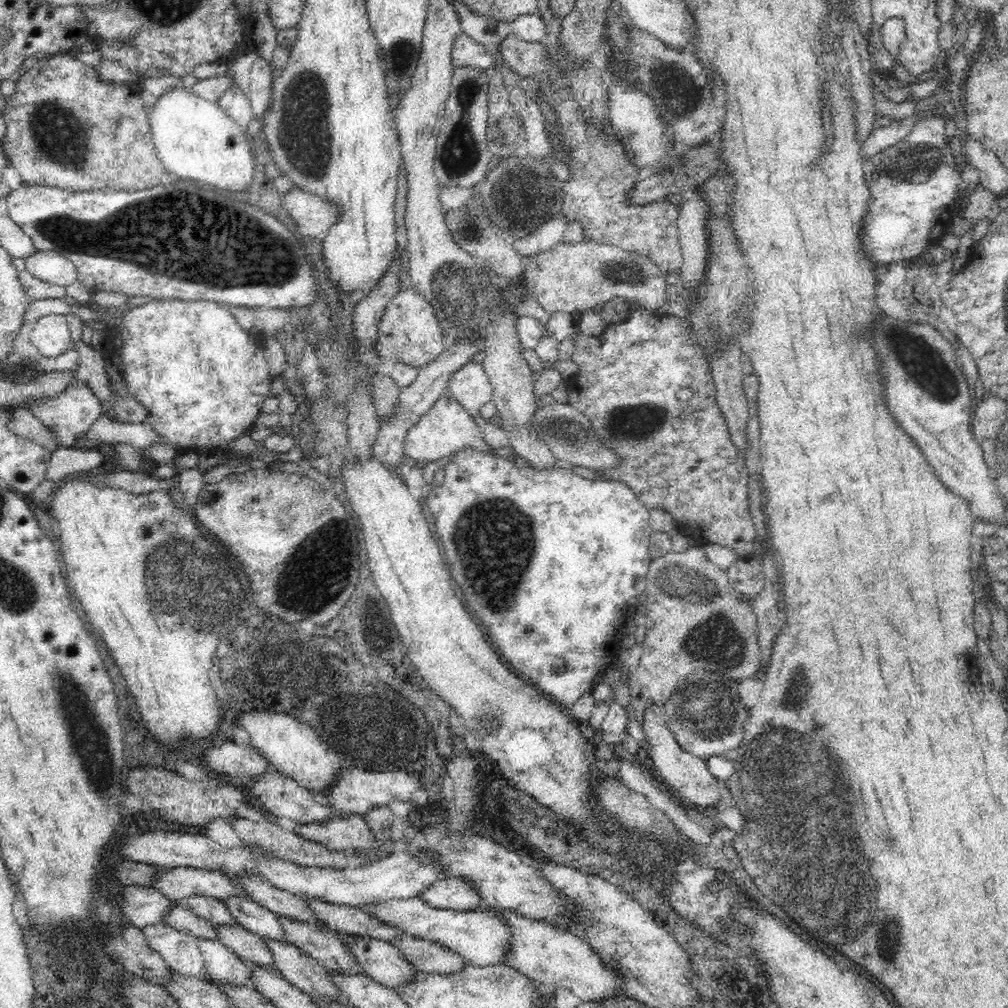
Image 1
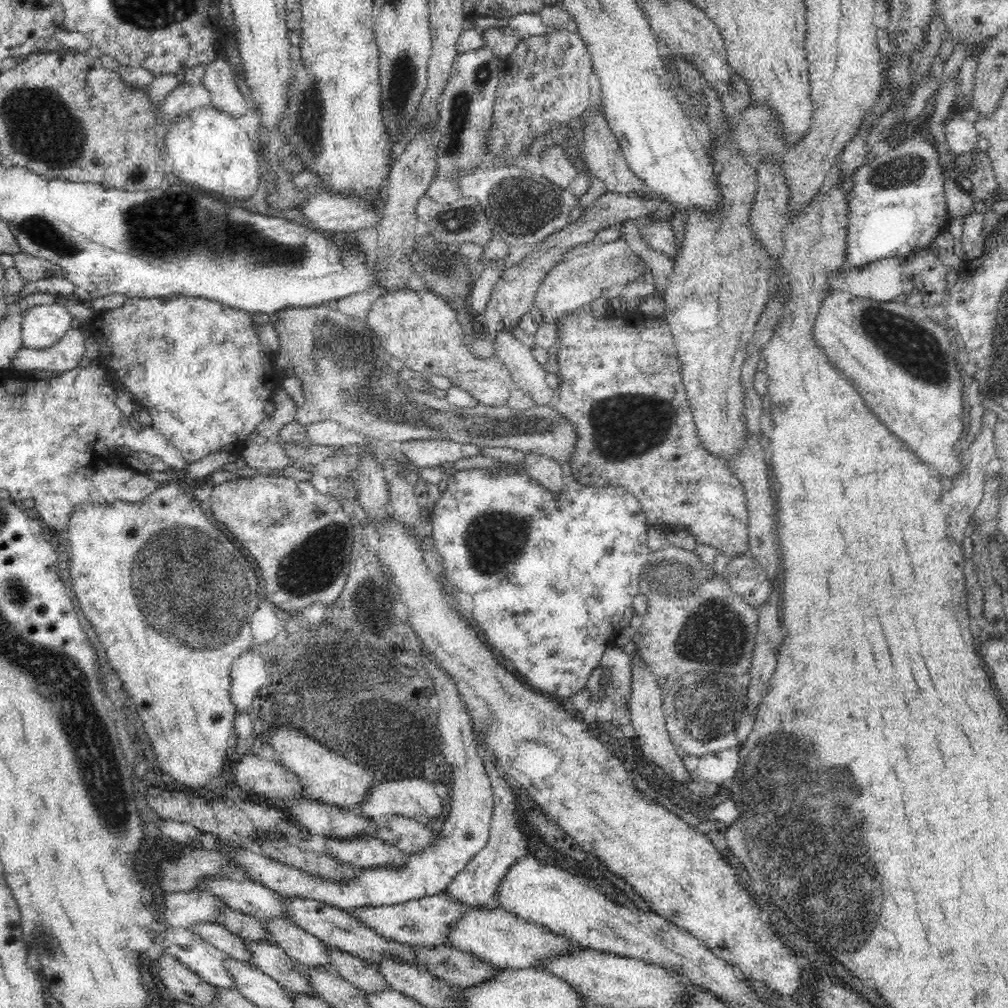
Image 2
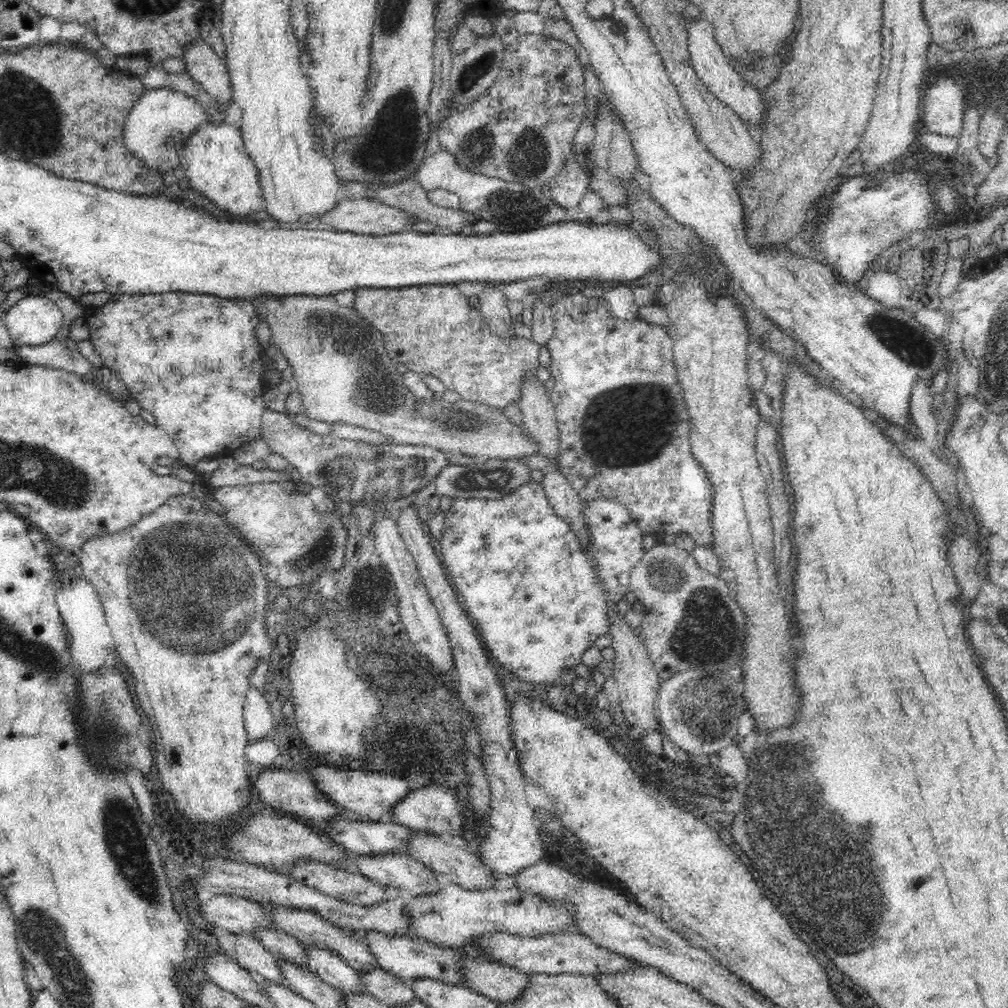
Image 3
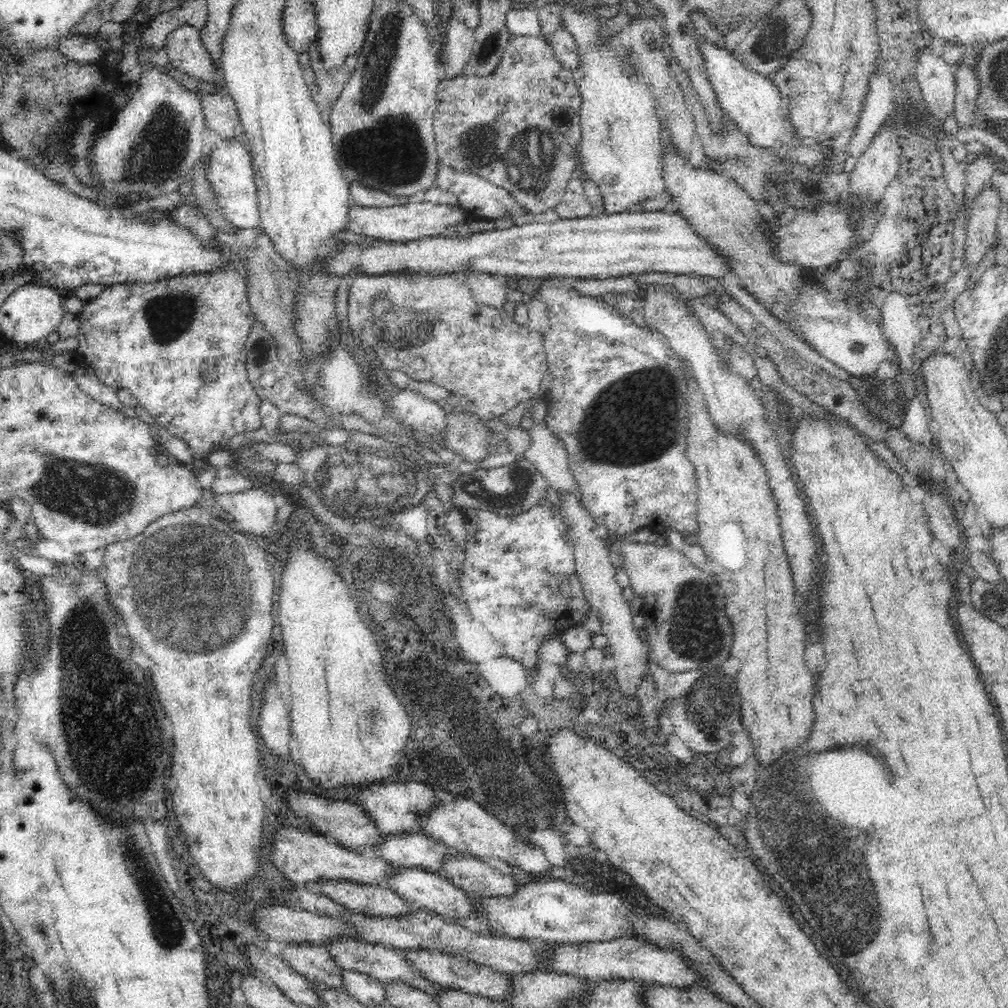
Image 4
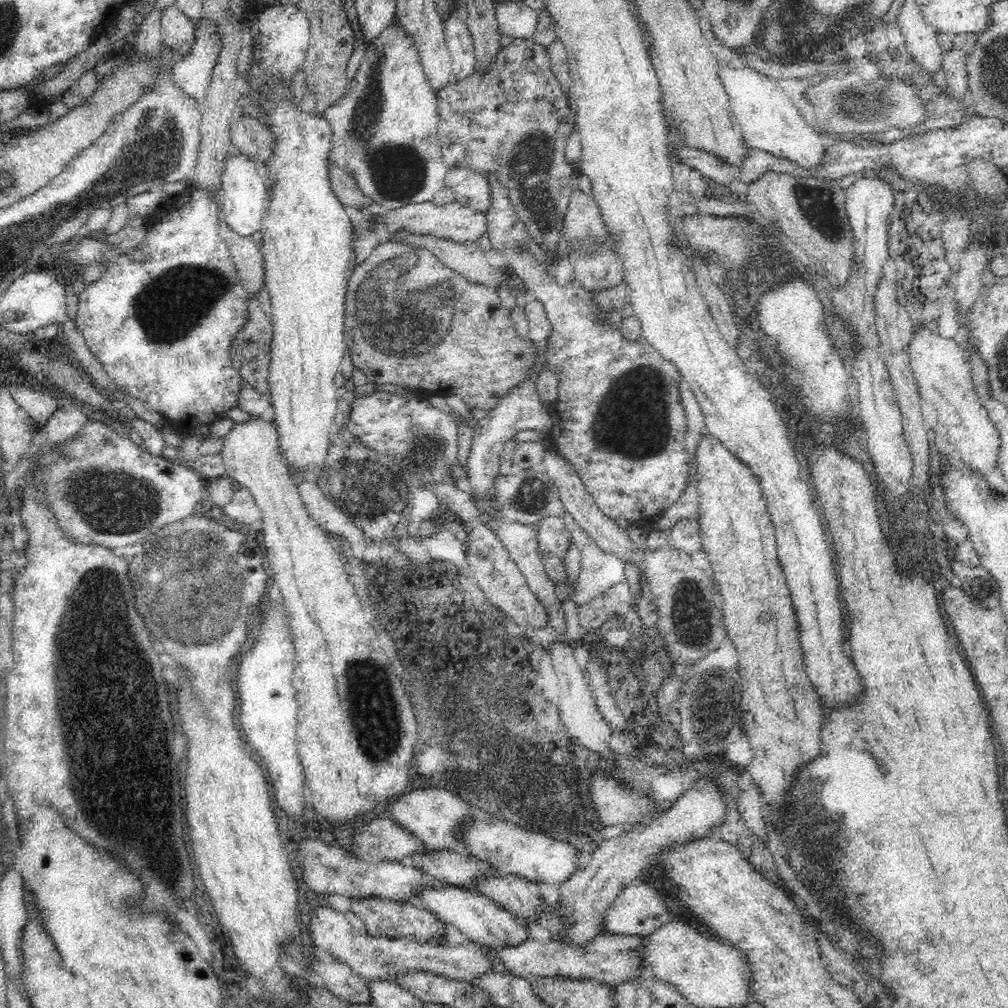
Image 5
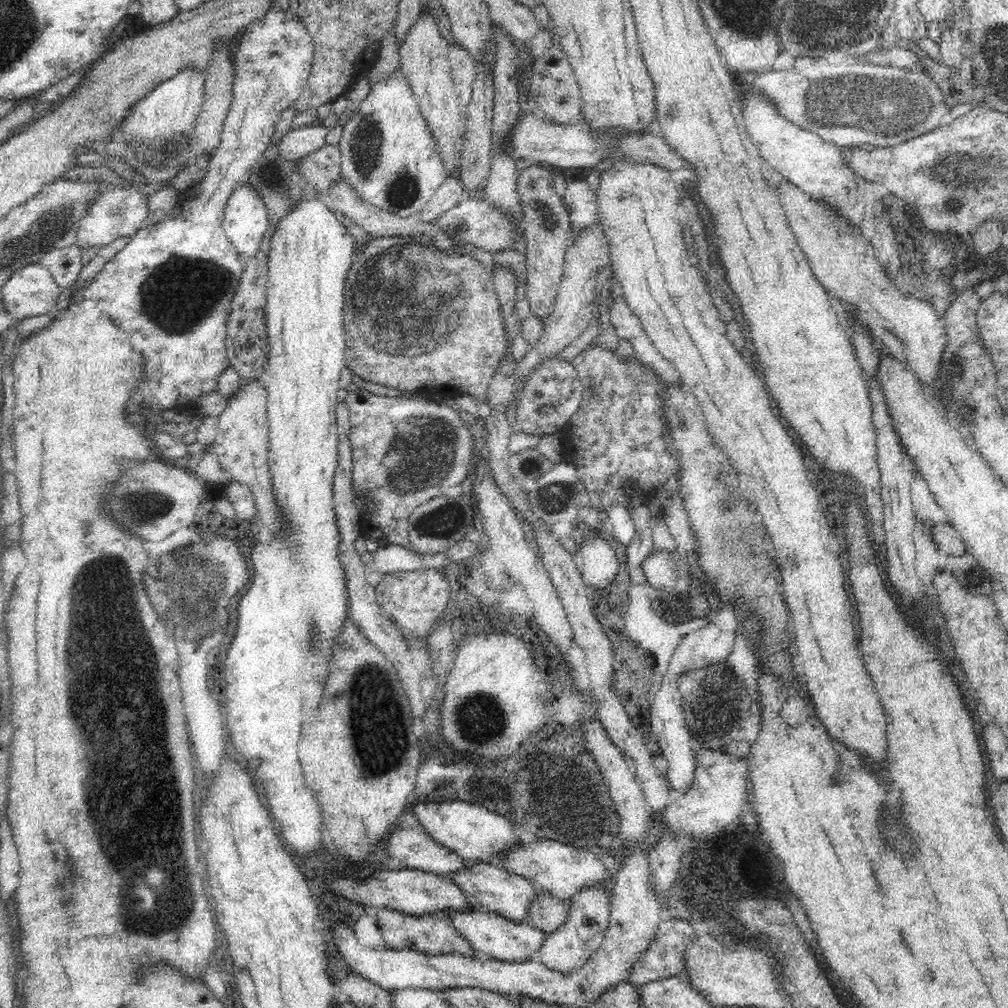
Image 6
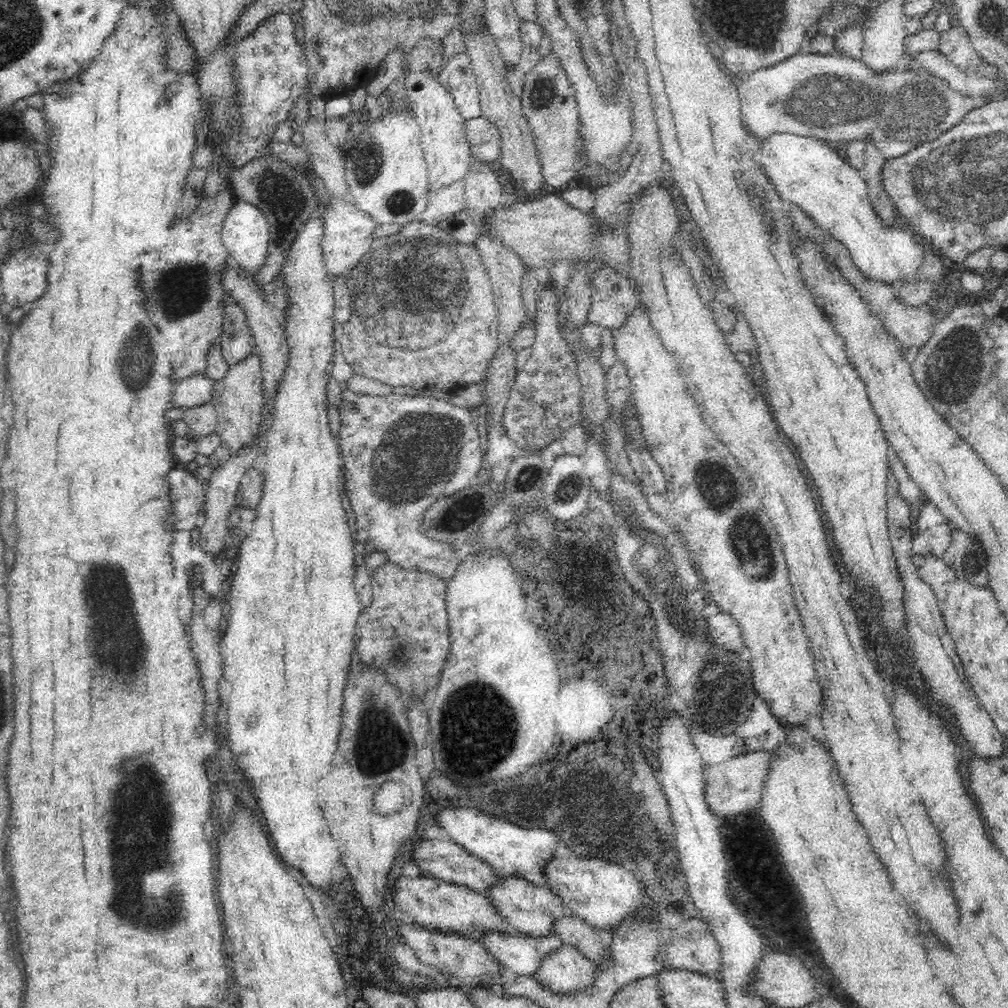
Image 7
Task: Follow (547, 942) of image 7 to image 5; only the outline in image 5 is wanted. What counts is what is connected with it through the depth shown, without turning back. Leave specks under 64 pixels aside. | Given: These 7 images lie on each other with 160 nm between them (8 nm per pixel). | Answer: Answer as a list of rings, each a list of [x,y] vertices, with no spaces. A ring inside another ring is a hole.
[[[449,884],[426,886],[420,890],[418,897],[441,921],[456,926],[456,930],[464,934],[467,942],[498,949],[518,946],[530,938],[526,925],[519,924],[517,916],[502,909],[492,899],[480,894],[476,889],[466,890]]]

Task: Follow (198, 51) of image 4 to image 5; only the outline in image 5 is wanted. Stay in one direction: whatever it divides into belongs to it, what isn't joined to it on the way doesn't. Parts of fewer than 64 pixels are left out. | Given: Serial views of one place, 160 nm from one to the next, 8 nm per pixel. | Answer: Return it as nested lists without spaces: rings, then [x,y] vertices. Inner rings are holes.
[[[170,5],[161,12],[160,17],[162,44],[170,47],[176,60],[190,54],[196,36],[193,35],[195,21],[178,11],[176,5]]]

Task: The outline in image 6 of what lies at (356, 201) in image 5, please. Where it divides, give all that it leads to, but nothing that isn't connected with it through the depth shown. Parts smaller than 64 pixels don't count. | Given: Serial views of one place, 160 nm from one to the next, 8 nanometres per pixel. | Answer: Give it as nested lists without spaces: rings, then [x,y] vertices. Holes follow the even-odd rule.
[[[325,145],[321,150],[304,156],[298,162],[299,172],[315,187],[321,197],[327,197],[331,184],[342,177],[340,146]]]

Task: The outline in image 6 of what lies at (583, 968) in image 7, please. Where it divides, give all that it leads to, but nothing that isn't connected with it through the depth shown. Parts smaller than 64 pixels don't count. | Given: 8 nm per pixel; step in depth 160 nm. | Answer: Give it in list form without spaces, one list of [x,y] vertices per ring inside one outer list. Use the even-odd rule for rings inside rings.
[[[611,872],[612,878],[604,886],[588,886],[582,888],[568,906],[568,919],[564,925],[558,926],[552,934],[544,938],[540,950],[535,955],[535,959],[545,964],[552,970],[560,972],[572,972],[582,968],[588,959],[598,950],[602,944],[606,931],[609,927],[611,913],[611,896],[615,885],[615,876],[617,872]]]

